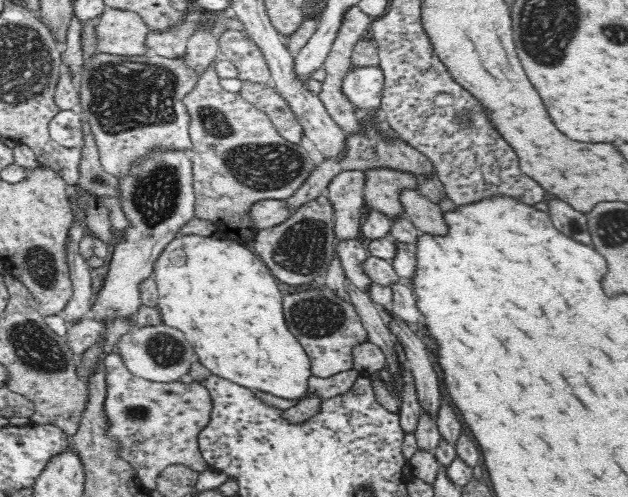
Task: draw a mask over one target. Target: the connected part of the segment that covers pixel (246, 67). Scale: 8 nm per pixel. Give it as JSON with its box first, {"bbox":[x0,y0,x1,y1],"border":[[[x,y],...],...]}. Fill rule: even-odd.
{"bbox":[218,30,272,84],"border":[[[226,30],[218,37],[220,58],[233,61],[237,78],[257,84],[272,84],[270,70],[260,48],[243,31]]]}

